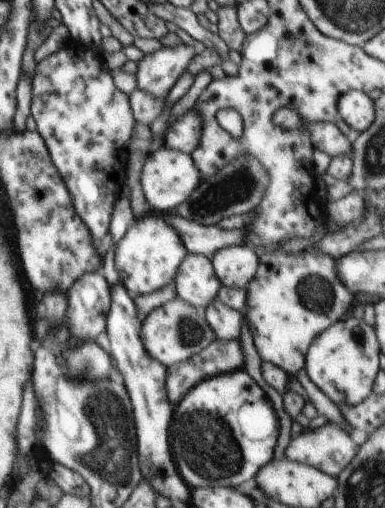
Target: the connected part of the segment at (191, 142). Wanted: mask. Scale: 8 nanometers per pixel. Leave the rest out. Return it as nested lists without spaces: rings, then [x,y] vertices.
[[[190,109],[169,124],[164,147],[192,154],[201,143],[202,129],[199,112]]]

